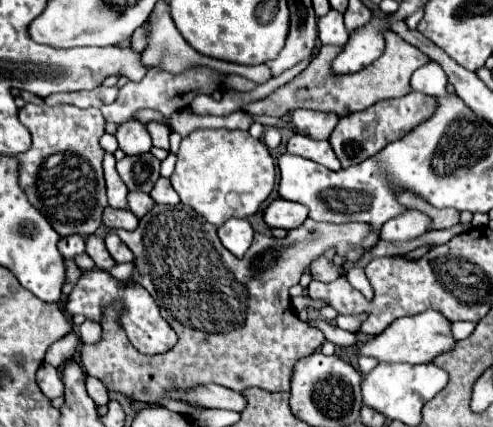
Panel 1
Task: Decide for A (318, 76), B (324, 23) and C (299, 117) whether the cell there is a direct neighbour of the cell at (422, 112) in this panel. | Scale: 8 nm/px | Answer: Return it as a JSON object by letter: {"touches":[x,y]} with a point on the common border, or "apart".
{"A":{"touches":[376,102]},"B":"apart","C":{"touches":[333,128]}}

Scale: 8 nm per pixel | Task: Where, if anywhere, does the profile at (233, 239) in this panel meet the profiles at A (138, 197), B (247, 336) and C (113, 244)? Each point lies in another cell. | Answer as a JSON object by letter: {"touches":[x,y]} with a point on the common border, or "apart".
{"A":"apart","B":{"touches":[229,250]},"C":"apart"}

